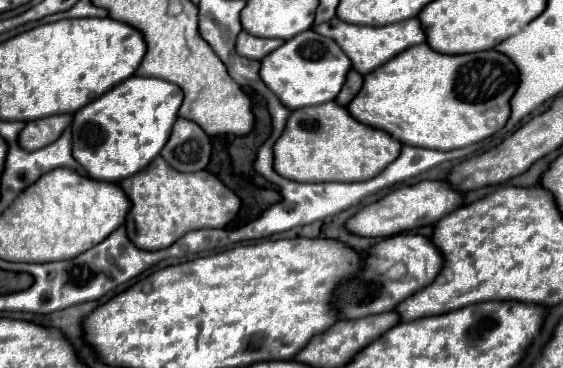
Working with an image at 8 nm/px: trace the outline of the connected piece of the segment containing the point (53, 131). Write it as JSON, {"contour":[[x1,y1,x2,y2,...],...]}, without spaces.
{"contour":[[52,115,48,119,36,119,24,125,24,129,18,135,18,145,26,151,42,149,50,143,54,143,60,133,70,125,72,115]]}

